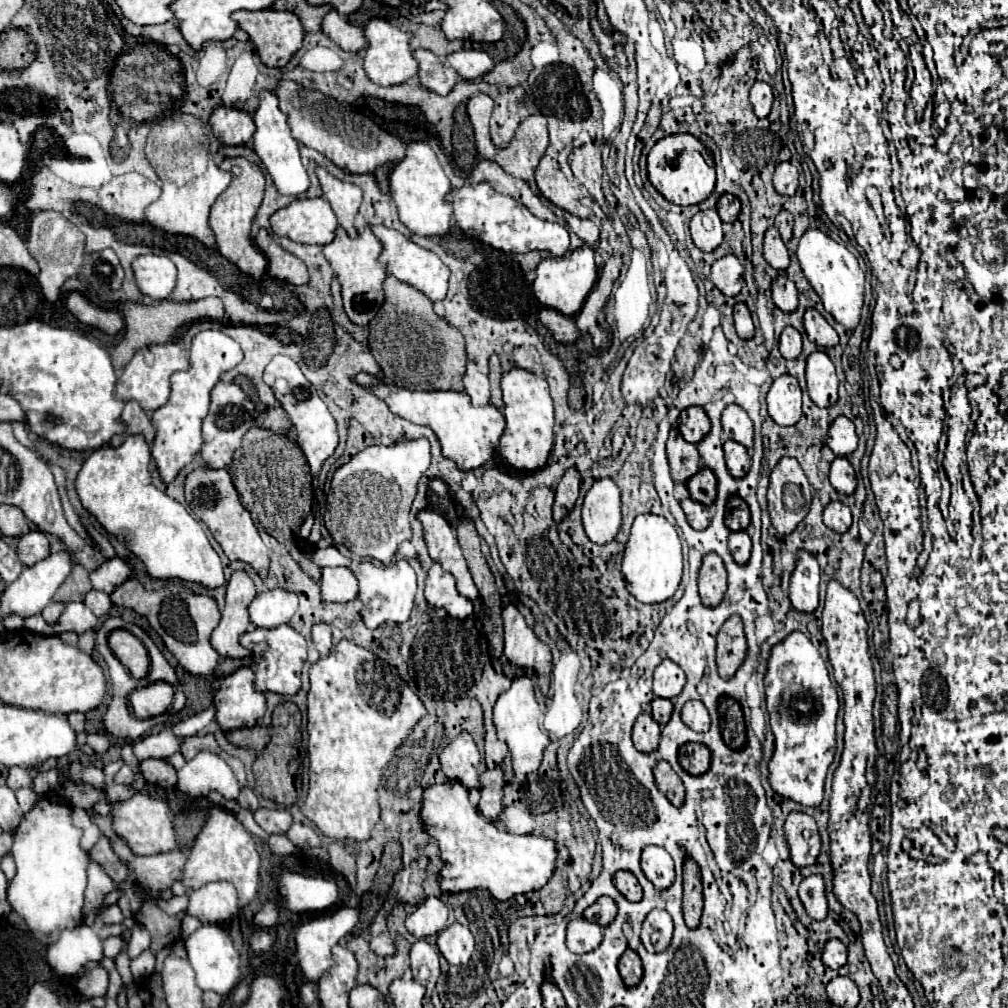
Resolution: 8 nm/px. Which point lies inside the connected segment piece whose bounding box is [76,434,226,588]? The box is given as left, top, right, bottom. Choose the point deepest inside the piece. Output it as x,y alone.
114,485

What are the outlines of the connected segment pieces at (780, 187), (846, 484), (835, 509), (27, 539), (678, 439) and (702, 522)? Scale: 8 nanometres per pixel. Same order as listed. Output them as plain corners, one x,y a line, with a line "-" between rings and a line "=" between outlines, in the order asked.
782,162
776,166
774,172
774,188
778,194
794,196
798,188
798,170
790,162
=
838,456
832,462
830,468
830,484
838,490
838,494
854,494
856,490
856,474
854,468
850,466
850,462
844,456
=
840,500
826,504
826,508
822,512
822,518
824,518
824,524
828,528
838,530
838,532
846,532
850,528
850,522
852,522
850,508
846,504
842,504
=
38,530
24,534
18,542
18,558
24,566
34,566
36,562
44,560
50,554
48,550
48,538
=
676,422
672,424
670,438
666,442
666,452
668,452
670,472
672,472
674,482
686,484
686,478
690,478
690,474
694,474
694,470
700,470
700,454
694,444
690,444
682,438
=
686,498
680,502
682,504
682,510
688,518
688,524
694,528
694,530
704,530
708,524
710,524
710,510
708,506
692,500
692,498

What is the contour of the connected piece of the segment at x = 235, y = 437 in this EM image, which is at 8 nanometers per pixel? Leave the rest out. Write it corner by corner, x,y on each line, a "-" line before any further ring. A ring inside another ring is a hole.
218,382
212,388
212,396
210,396
210,412
204,418
202,424
202,458
206,462
208,468
226,468
232,462
232,454
234,450
240,446
242,436
254,426
254,404
250,402
250,398
244,394
244,390
236,384
226,384
226,382

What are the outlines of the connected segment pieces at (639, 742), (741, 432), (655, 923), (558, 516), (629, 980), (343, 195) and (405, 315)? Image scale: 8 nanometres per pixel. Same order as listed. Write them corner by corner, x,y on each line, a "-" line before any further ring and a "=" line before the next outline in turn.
642,712
636,722
634,722
634,730
632,730
632,742
638,750
654,750
654,746
658,746
658,738
660,738
660,726
658,722
654,722
654,718
646,712
=
728,404
722,412
722,430
724,436
736,440
738,444
750,448
752,446
752,422
748,414
738,404
=
654,908
642,924
642,944
650,952
662,952
672,938
672,918
666,910
=
570,468
564,472
560,484
556,486
556,498
554,498
554,522
564,520
578,498
578,488
580,488
580,474
578,470
=
626,950
618,962
620,976
626,986
636,986
642,980
642,960
634,950
=
316,166
316,176
322,186
322,196
328,200
332,212
338,218
338,224
348,232
350,238
356,238
354,228
354,216
358,214
360,202
362,202
362,190
350,182
342,182
328,174
322,166
=
386,276
382,286
384,304
368,324
368,344
380,370
384,370
384,378
416,390
418,386
422,386
422,390
462,390
462,370
466,370
464,336
434,314
432,302
420,290
394,276

